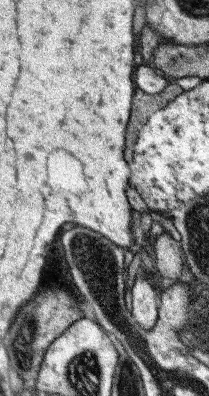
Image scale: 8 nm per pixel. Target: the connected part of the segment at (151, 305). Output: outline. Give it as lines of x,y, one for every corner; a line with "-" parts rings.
141,268
132,290
132,314
143,329
150,330
159,320
161,292
148,282
148,271

